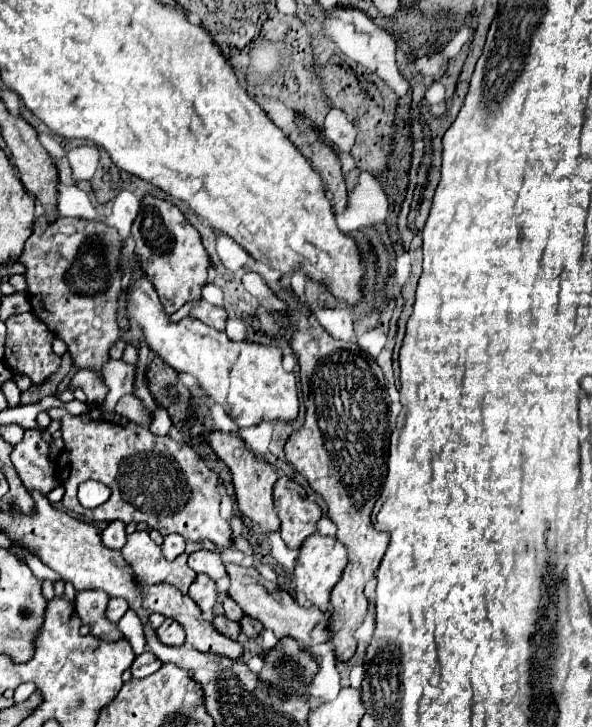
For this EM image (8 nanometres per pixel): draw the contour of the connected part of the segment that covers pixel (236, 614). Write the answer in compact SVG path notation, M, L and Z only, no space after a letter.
M228 596L224 598L222 606L224 606L224 610L226 610L226 618L230 618L230 620L234 620L234 622L240 622L240 620L242 620L244 612L240 610L240 606L234 606L234 602L230 602Z

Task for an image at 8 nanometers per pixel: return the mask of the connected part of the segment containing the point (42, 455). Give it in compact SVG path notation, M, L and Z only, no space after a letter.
M26 430L24 440L14 446L12 464L28 490L38 490L40 494L50 494L60 486L58 466L48 458L48 444L42 440L42 430Z

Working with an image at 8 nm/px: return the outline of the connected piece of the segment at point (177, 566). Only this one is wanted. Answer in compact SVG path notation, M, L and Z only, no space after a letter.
M134 532L128 536L126 546L122 548L122 556L132 566L140 584L172 584L182 594L188 592L190 584L196 578L196 572L186 564L186 554L178 556L174 562L168 562L162 556L158 544L152 542L148 532Z

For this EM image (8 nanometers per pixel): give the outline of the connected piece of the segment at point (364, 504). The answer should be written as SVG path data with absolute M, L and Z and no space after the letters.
M278 294L290 306L290 318L298 318L298 334L286 334L266 310L258 310L262 330L284 336L298 354L302 368L302 394L306 406L304 428L294 432L286 442L288 462L308 480L308 484L326 500L328 518L336 524L336 538L348 550L348 566L332 590L330 606L330 642L340 662L348 662L356 652L354 630L366 616L364 586L374 578L376 568L388 548L390 536L374 530L370 512L380 498L386 482L386 462L390 444L390 398L388 380L380 366L362 352L354 342L334 340L316 320L308 306L302 306L292 294Z

